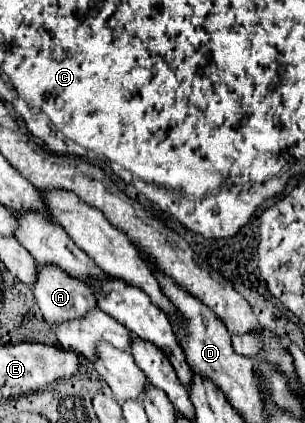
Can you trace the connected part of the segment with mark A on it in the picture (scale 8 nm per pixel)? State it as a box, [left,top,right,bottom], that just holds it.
[34,265,98,327]

